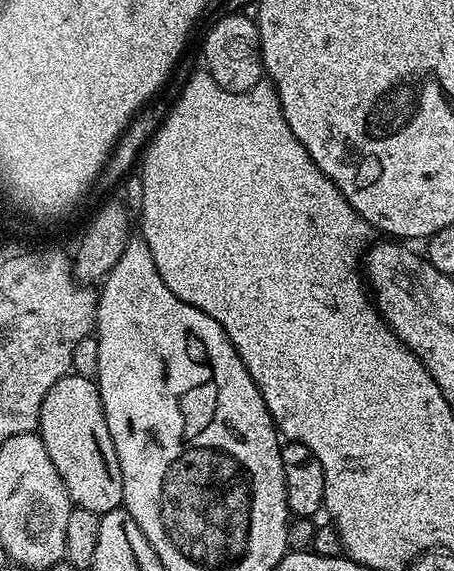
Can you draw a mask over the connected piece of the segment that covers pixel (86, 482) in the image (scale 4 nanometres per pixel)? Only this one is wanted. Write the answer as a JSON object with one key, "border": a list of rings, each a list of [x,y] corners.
{"border":[[[71,372],[56,380],[56,384],[52,384],[52,388],[48,388],[44,396],[37,433],[44,448],[48,448],[48,456],[52,456],[52,464],[56,464],[56,472],[60,472],[60,480],[64,480],[74,506],[88,508],[88,512],[99,516],[122,506],[124,484],[120,476],[120,460],[116,456],[116,444],[112,444],[112,432],[108,432],[108,420],[104,416],[95,379]]]}

